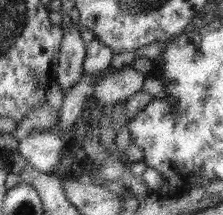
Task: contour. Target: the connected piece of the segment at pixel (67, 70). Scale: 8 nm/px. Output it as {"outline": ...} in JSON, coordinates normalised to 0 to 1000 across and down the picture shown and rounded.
{"outline":[[[332,79],[314,130],[283,144],[260,307],[242,316],[242,372],[260,381],[283,433],[323,409],[381,344],[368,293],[386,251],[386,200],[336,126],[341,107],[350,112],[350,98]]]}

